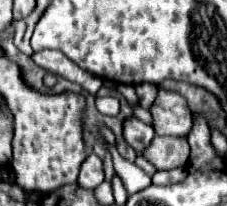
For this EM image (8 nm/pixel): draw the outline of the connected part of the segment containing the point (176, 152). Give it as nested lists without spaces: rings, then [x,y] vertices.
[[[155,136],[141,152],[157,170],[173,170],[189,162],[189,144],[185,138]]]

